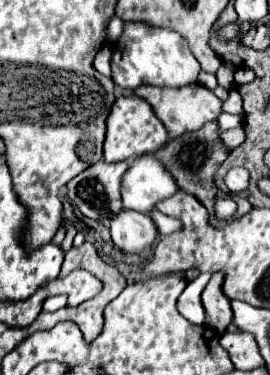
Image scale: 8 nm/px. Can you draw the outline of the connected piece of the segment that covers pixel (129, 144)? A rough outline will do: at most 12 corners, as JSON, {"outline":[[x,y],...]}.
{"outline":[[119,96],[107,116],[105,162],[165,146],[165,126],[139,96]]}

